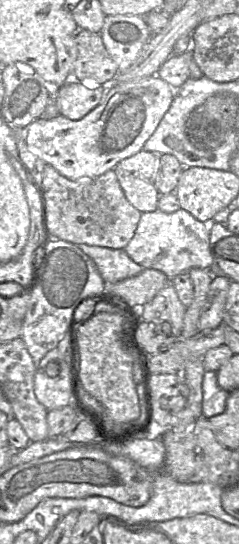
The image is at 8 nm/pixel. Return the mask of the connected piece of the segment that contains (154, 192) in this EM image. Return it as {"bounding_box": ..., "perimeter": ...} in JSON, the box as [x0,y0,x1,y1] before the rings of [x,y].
{"bounding_box":[113,168,160,213],"perimeter":[[[119,168],[113,169],[130,204],[141,213],[158,210],[160,193],[152,183],[130,176]]]}

